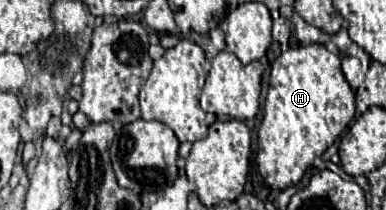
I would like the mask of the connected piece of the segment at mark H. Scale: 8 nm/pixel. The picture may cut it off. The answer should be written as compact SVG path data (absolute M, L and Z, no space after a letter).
M279 17L273 20L272 39L285 53L281 53L271 65L271 81L265 99L265 115L259 127L257 153L259 173L269 189L299 185L305 171L313 165L313 159L321 157L325 149L333 145L355 115L355 93L341 71L341 57L319 43L289 49L291 32L288 19Z

